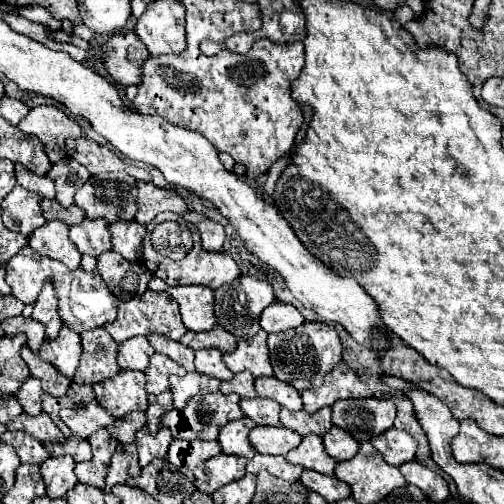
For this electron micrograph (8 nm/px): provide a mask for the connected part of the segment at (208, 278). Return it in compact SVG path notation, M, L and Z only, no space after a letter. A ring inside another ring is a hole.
M188 223L192 233L194 233L194 247L192 251L182 259L182 261L172 261L168 257L162 257L152 245L150 245L150 235L146 233L144 239L142 239L142 247L144 247L144 255L142 255L142 261L144 265L148 267L148 271L152 271L152 275L160 277L166 285L206 285L210 289L218 289L226 283L232 283L238 275L240 275L240 269L236 265L236 261L224 253L224 251L216 251L216 253L210 253L210 251L204 251L202 243L200 243L200 235L196 231L196 227L192 223Z

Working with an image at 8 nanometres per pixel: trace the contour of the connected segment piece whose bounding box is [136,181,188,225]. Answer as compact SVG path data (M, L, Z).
M138 181L138 197L136 197L136 221L138 223L150 223L150 209L164 209L164 211L174 211L174 213L184 213L188 207L184 199L174 191L174 189L162 189L156 187L154 183L144 183Z

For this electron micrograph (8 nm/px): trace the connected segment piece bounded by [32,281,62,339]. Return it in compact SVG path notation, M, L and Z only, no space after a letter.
M52 281L44 283L44 287L42 287L42 291L36 299L32 317L46 327L46 337L48 339L54 339L58 335L58 331L62 327L62 319L58 315L58 299L56 299Z

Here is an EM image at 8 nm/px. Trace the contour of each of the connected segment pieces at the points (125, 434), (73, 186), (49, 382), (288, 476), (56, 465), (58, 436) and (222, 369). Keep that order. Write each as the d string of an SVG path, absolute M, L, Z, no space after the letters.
M134 411L132 415L126 415L124 419L116 419L112 425L108 425L108 433L120 441L120 443L134 443L134 435L140 427L146 425L146 415L142 411Z
M66 157L50 167L48 177L56 183L56 201L68 207L74 203L74 193L90 179L90 173L82 163Z
M28 345L22 347L22 359L26 361L28 369L30 369L30 375L32 377L38 377L42 381L42 389L50 395L56 395L56 397L62 397L70 383L72 383L72 377L66 377L58 371L58 367L54 367L52 363L46 363L42 361L36 353L30 351Z
M254 455L248 465L246 465L248 473L260 473L260 471L268 471L280 479L286 481L298 481L300 479L300 465L292 465L288 463L284 457L274 457L274 455Z
M70 455L46 459L40 465L40 471L46 481L46 493L52 499L64 497L78 483L74 475L74 459Z
M42 411L38 417L30 417L26 413L18 415L16 419L8 421L6 427L10 431L18 431L18 429L24 429L28 431L30 435L34 435L36 439L40 441L64 441L64 435L62 431L52 423L52 419Z
M200 349L196 351L196 359L194 359L196 371L204 373L204 375L212 375L220 381L228 381L232 379L232 371L222 363L222 353L218 349Z

